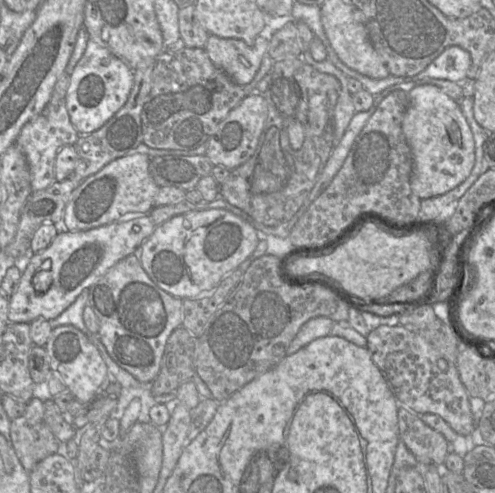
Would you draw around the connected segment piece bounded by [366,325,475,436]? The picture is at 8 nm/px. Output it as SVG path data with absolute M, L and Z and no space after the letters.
M380 326L371 331L367 348L385 376L400 406L416 414L437 414L461 436L475 429L469 395L462 384L455 362L449 361L429 341L403 326Z

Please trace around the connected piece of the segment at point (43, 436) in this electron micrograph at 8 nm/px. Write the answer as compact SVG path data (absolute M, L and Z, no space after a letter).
M32 398L23 415L10 423L13 449L23 468L29 473L44 458L55 454L61 443L45 422L45 402Z

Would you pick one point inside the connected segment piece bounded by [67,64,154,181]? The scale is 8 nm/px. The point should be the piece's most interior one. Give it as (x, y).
(122, 133)

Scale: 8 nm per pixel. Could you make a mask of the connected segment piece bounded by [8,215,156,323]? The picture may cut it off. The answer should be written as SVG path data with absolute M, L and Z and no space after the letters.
M133 215L108 225L85 231L65 231L58 234L43 251L34 253L24 267L17 291L9 297L10 323L31 323L34 320L53 320L65 311L83 292L88 290L110 268L124 258L137 253L152 235L156 225L150 215Z

